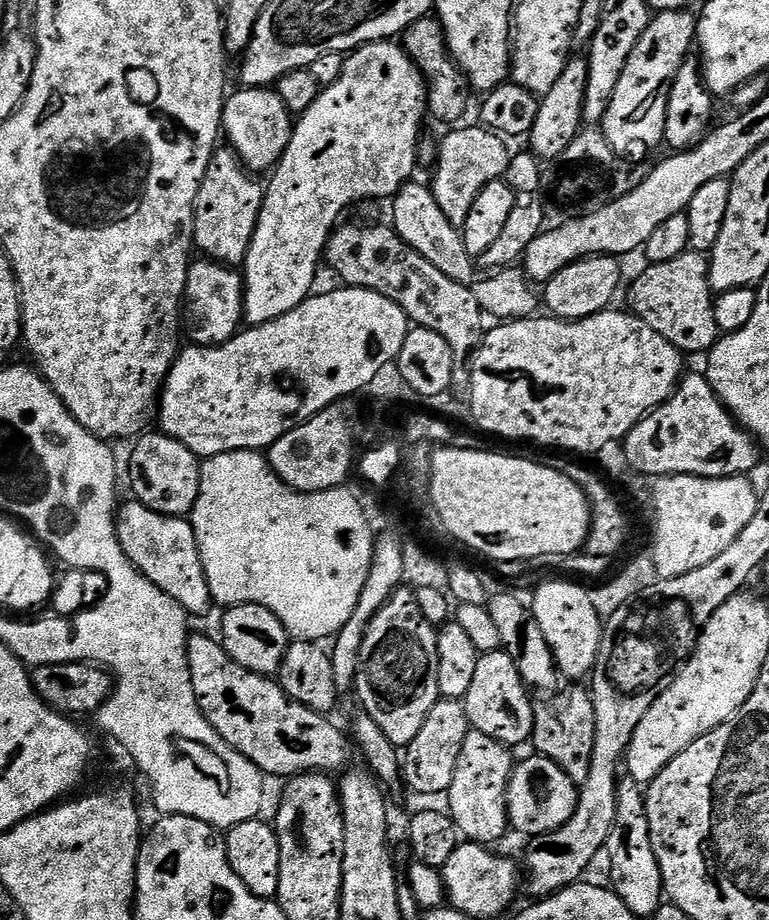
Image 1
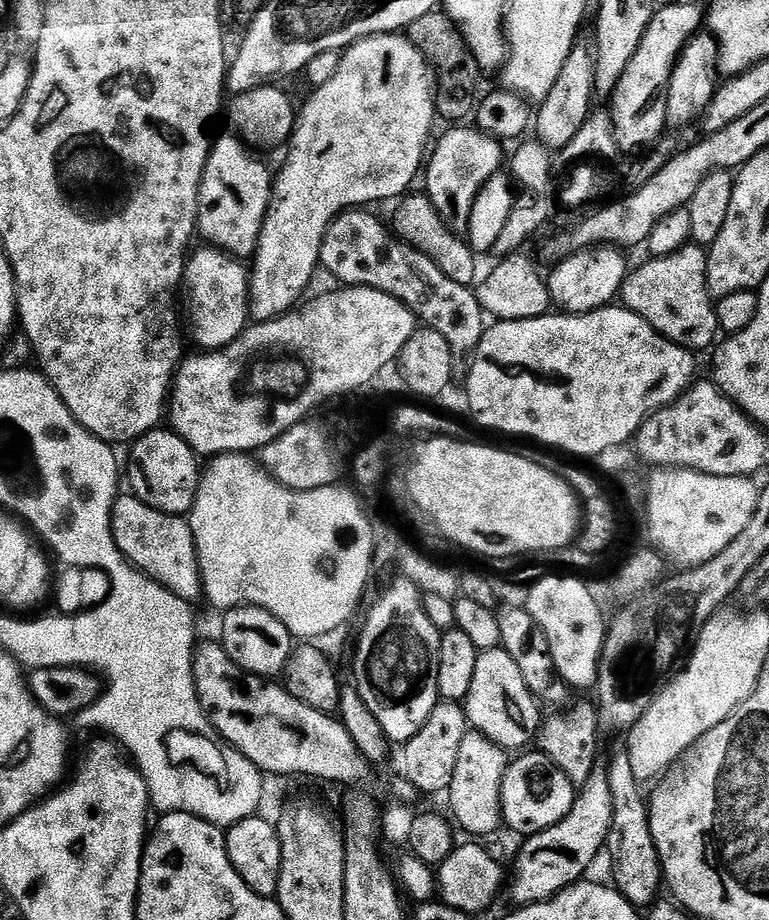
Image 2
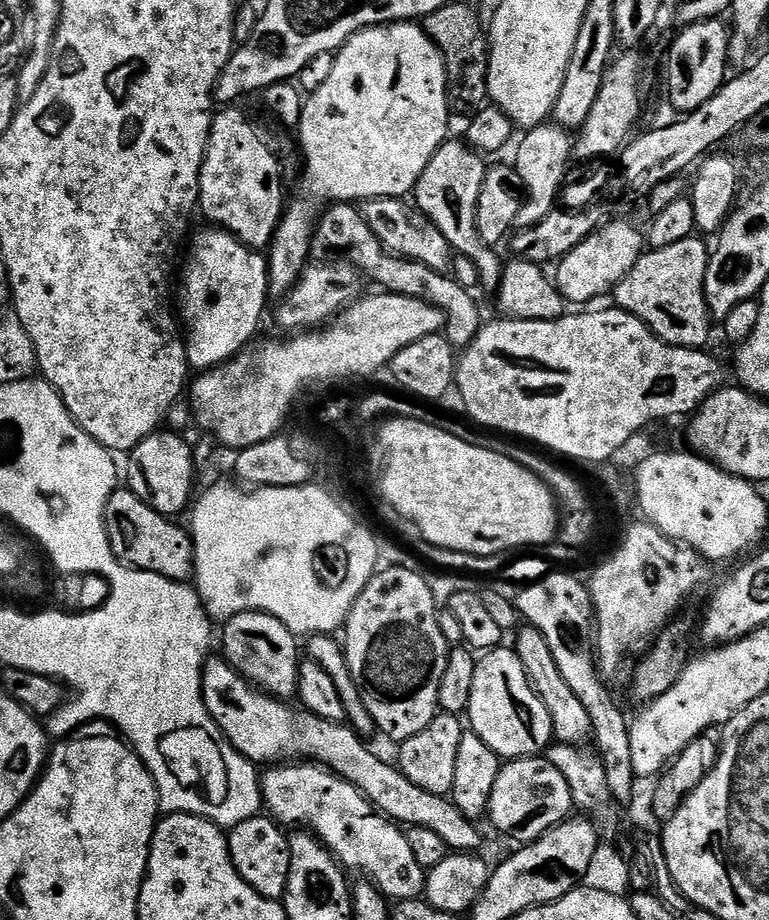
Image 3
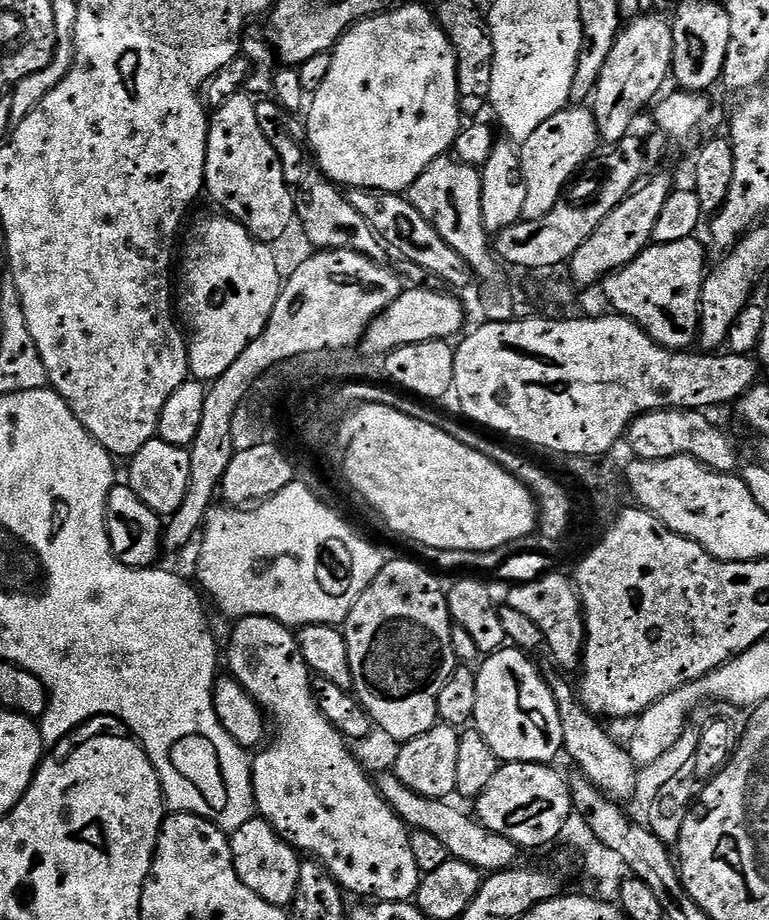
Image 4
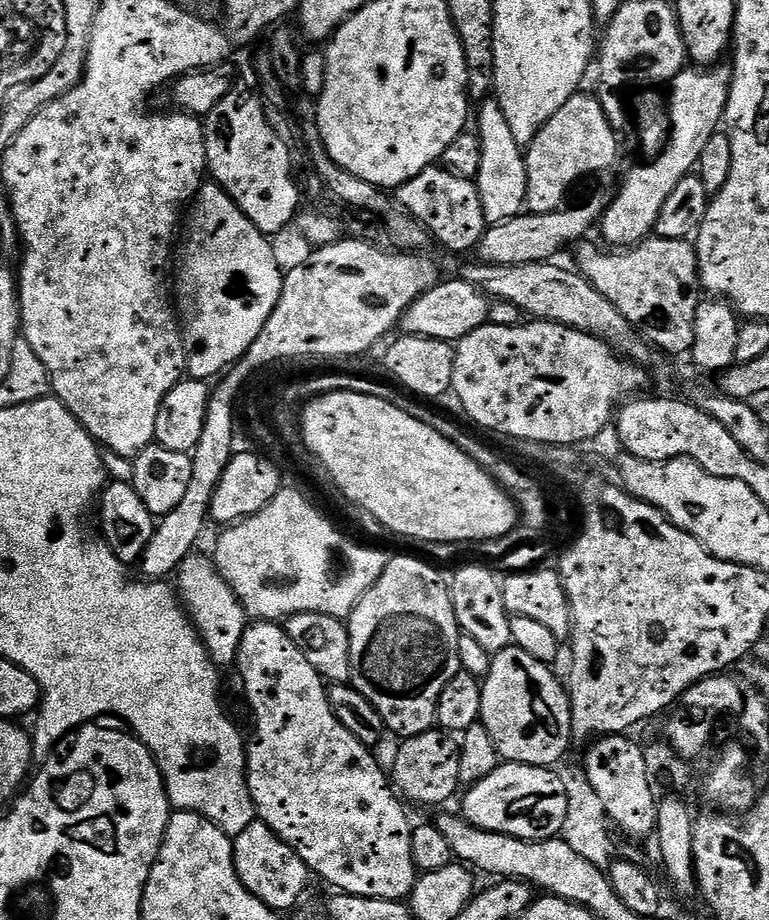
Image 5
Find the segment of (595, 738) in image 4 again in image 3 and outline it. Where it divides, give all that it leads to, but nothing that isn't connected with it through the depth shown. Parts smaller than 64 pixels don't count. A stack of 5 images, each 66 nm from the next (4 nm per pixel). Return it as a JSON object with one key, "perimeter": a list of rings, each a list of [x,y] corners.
{"perimeter":[[[531,626],[517,627],[514,632],[515,636],[514,651],[522,662],[522,670],[526,670],[526,678],[530,686],[538,694],[538,698],[542,698],[542,706],[546,706],[547,712],[550,713],[553,737],[562,744],[583,745],[584,739],[587,741],[592,734],[590,714],[586,714],[586,706],[582,706],[582,702],[574,698],[574,690],[566,686],[558,665],[554,663],[554,654],[550,654],[550,646],[546,638],[542,638],[539,630]]]}

